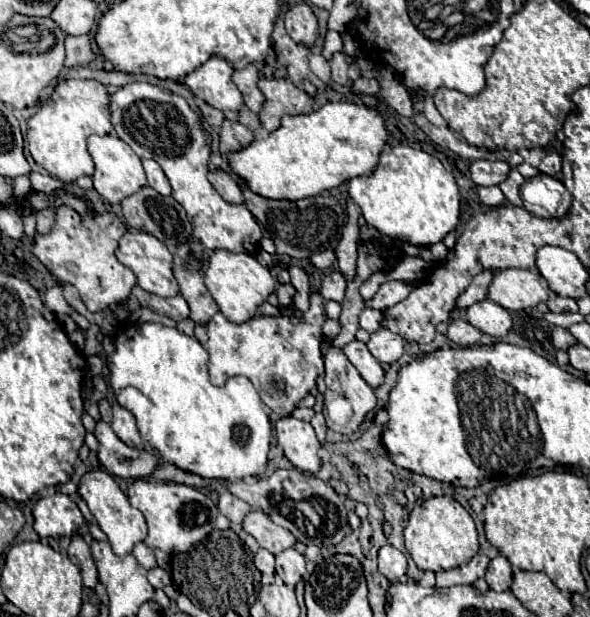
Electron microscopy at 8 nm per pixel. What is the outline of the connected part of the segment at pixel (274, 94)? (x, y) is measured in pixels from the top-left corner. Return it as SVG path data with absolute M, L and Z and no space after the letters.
M261 79L259 89L265 95L259 117L267 131L275 131L281 125L283 115L301 115L315 109L315 101L289 79Z

